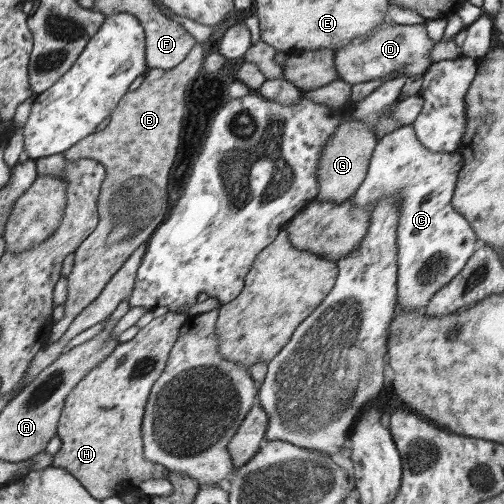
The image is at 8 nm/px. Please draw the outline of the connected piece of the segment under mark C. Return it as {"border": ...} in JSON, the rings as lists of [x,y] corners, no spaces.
{"border":[[[403,125],[384,135],[377,141],[366,178],[352,195],[354,205],[374,205],[390,195],[400,199],[400,222],[396,230],[398,243],[397,268],[397,299],[398,306],[408,309],[409,312],[426,314],[428,304],[440,288],[448,285],[468,264],[468,259],[475,251],[477,236],[467,220],[452,206],[454,188],[458,174],[462,170],[462,156],[458,150],[454,152],[430,152],[422,146],[412,125]]]}

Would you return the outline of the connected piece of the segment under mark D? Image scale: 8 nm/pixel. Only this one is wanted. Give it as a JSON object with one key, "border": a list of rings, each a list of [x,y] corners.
{"border":[[[382,21],[380,26],[369,34],[340,44],[335,53],[336,73],[340,80],[350,86],[378,80],[392,73],[394,78],[400,75],[423,75],[432,64],[428,53],[434,47],[434,43],[436,42],[428,36],[425,23],[406,25]]]}

